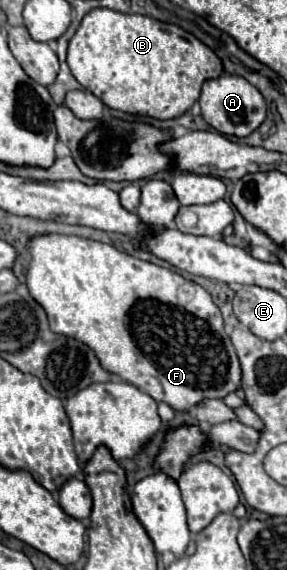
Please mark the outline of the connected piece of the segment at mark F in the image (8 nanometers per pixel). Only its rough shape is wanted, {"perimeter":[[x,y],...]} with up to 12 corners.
{"perimeter":[[75,237],[29,241],[51,331],[173,411],[241,389],[197,283]]}

